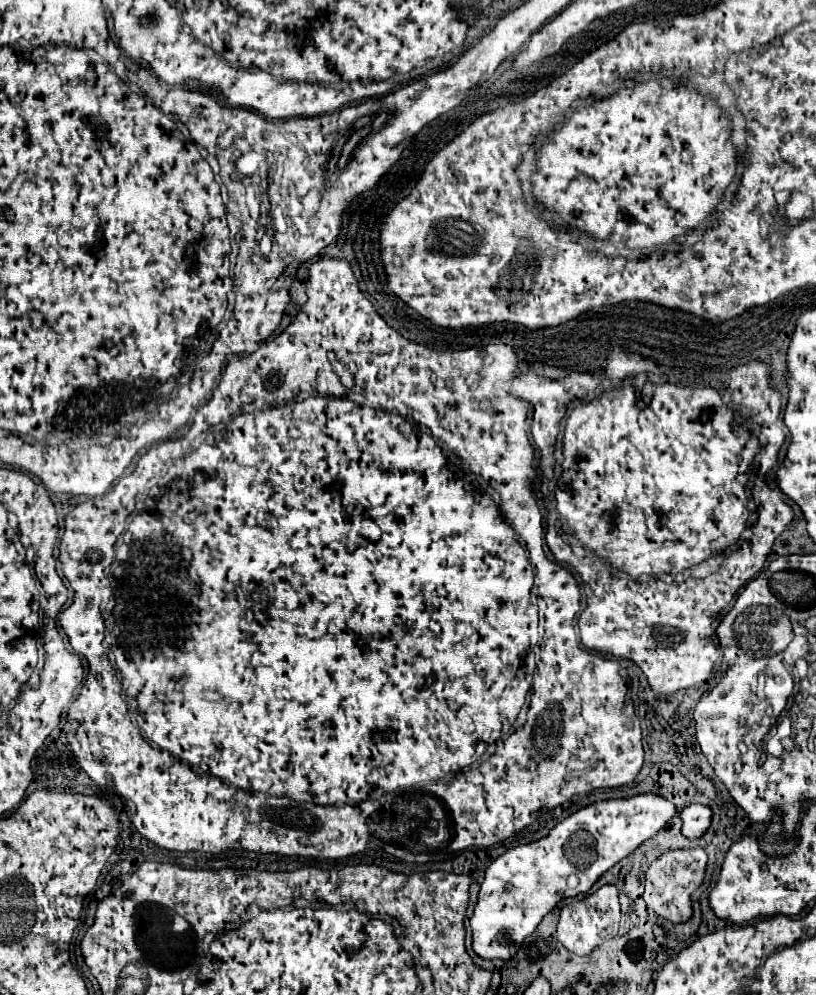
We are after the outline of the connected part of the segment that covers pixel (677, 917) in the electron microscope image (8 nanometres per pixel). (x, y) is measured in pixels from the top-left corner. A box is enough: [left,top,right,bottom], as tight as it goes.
[643,846,707,922]

